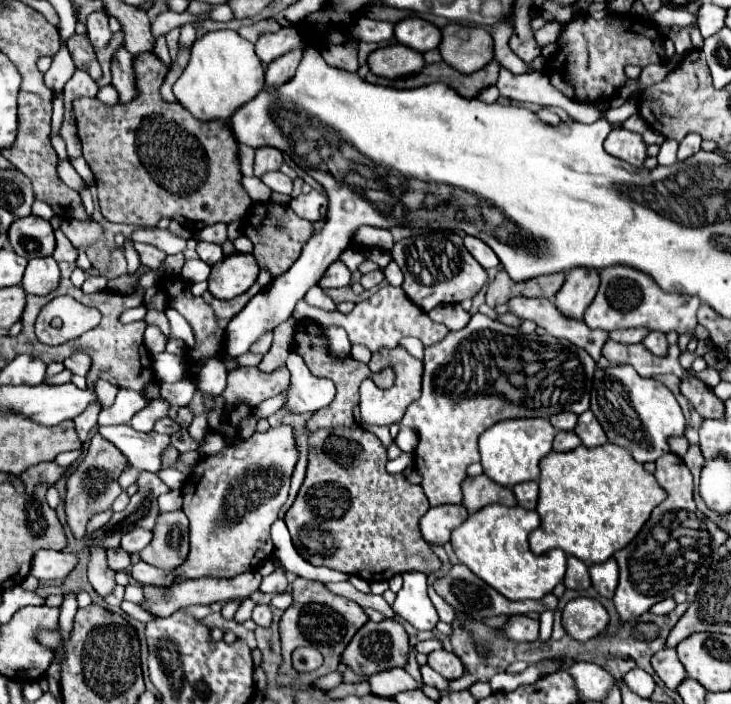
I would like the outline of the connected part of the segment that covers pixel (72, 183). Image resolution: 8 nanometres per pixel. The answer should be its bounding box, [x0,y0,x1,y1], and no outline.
[56,159,84,191]

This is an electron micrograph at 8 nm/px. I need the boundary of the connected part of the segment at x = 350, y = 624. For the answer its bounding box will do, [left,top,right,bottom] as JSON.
[278,577,368,685]

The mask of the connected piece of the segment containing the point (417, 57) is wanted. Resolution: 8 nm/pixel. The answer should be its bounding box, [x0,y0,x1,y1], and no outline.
[368,45,424,79]

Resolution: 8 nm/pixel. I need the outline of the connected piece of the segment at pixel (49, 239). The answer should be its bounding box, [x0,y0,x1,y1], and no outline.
[8,215,56,259]

